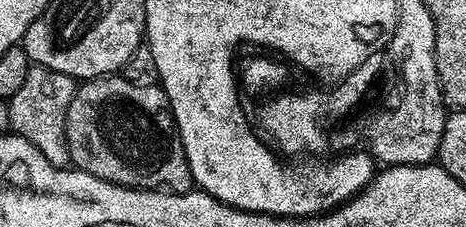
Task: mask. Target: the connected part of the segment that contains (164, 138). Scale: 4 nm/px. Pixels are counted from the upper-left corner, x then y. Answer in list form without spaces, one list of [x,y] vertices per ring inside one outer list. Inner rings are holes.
[[[121,74],[98,76],[96,80],[84,81],[71,98],[65,133],[70,161],[80,171],[95,178],[103,178],[124,188],[168,190],[178,194],[194,191],[193,175],[183,150],[183,142],[177,133],[177,123],[169,111],[169,100],[164,90],[157,84],[135,86]]]

